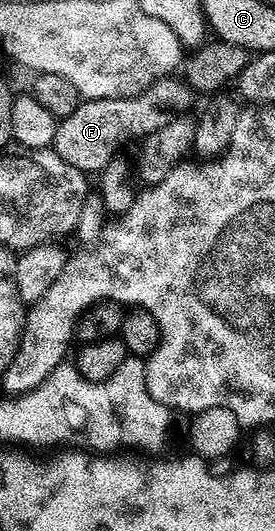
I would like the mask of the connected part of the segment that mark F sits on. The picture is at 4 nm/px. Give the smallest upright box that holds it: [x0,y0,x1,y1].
[52,75,195,173]

